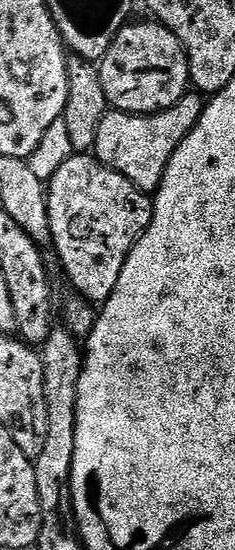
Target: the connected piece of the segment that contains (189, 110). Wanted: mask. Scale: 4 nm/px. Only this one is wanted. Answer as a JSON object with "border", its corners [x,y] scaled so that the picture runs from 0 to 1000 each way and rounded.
{"border":[[[813,164],[745,187],[732,196],[694,204],[596,207],[587,204],[460,202],[430,222],[430,236],[413,236],[413,258],[396,271],[409,291],[447,302],[498,309],[566,338],[630,353],[672,349],[702,324],[702,309],[719,302],[719,287],[787,258],[787,251],[838,229],[872,195],[872,182],[851,169]]]}

